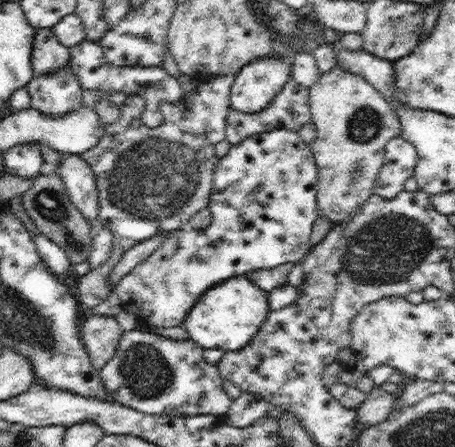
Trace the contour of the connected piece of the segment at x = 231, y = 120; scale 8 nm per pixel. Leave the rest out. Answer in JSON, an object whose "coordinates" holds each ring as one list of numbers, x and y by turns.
{"coordinates":[[291,77,283,85,283,90,275,97,271,104,259,113,243,113,232,109,227,115,226,139,232,144,239,143,247,137,257,133,267,133,275,129,287,129,299,132,303,125,311,122,312,116,309,106,309,91,305,86,297,83]]}

